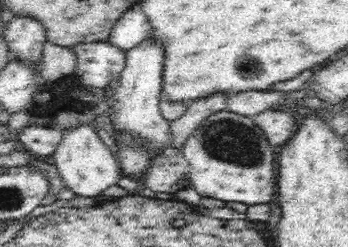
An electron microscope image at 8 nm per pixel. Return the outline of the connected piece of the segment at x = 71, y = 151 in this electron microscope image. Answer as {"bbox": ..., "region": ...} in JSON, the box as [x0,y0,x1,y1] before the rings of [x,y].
{"bbox":[53,124,121,197],"region":[[[81,124],[66,130],[61,144],[53,152],[53,162],[64,182],[64,186],[76,195],[92,197],[101,195],[109,186],[115,186],[121,176],[121,169],[116,157],[105,146],[96,130],[88,124]]]}

